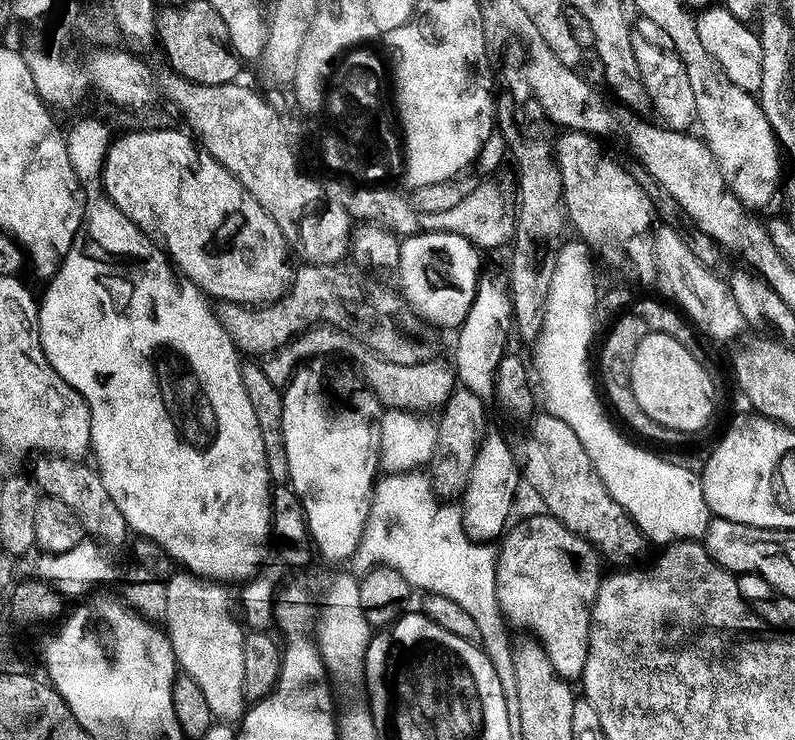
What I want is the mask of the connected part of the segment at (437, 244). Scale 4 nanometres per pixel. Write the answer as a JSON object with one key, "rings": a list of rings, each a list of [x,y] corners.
{"rings":[[[422,234],[409,236],[400,245],[401,266],[398,277],[408,291],[412,312],[421,321],[429,320],[440,328],[463,328],[476,301],[482,267],[481,249],[458,234]]]}

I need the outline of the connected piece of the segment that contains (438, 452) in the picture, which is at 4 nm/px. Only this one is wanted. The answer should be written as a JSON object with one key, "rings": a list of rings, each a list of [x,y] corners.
{"rings":[[[458,388],[441,411],[436,429],[435,450],[430,466],[430,479],[433,488],[440,499],[450,500],[452,496],[463,495],[468,487],[470,474],[473,472],[474,462],[484,444],[490,425],[488,414],[484,406],[485,401],[467,388]]]}

